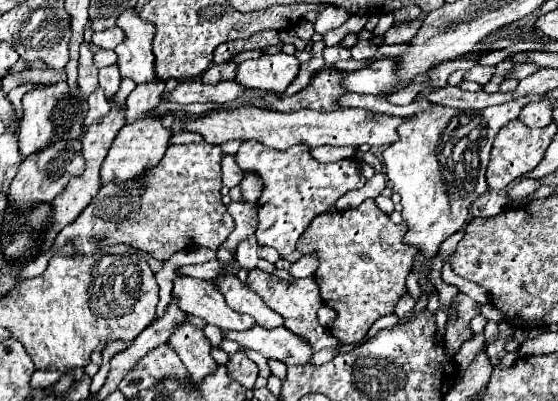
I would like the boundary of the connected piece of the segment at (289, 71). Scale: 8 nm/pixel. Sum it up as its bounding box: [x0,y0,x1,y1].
[236,51,300,93]

